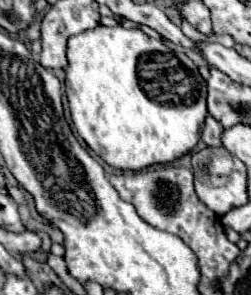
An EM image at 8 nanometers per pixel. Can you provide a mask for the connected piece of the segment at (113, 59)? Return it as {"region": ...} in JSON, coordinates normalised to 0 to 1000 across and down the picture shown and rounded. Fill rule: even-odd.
{"region":[[[390,85],[367,105],[335,105],[335,112],[295,119],[295,125],[271,132],[271,227],[263,227],[263,275],[255,275],[255,288],[263,288],[263,329],[271,329],[287,410],[295,410],[295,431],[311,437],[319,464],[343,478],[343,492],[406,546],[422,546],[438,566],[486,573],[486,580],[566,580],[566,573],[606,566],[606,559],[661,559],[661,553],[685,553],[685,546],[717,539],[725,525],[757,519],[781,498],[781,485],[797,478],[797,417],[813,417],[813,403],[829,390],[821,275],[789,247],[789,227],[773,220],[773,207],[741,180],[685,173],[645,139],[590,125],[574,105],[558,105],[558,98],[494,98],[486,85],[462,85],[462,92]]]}

